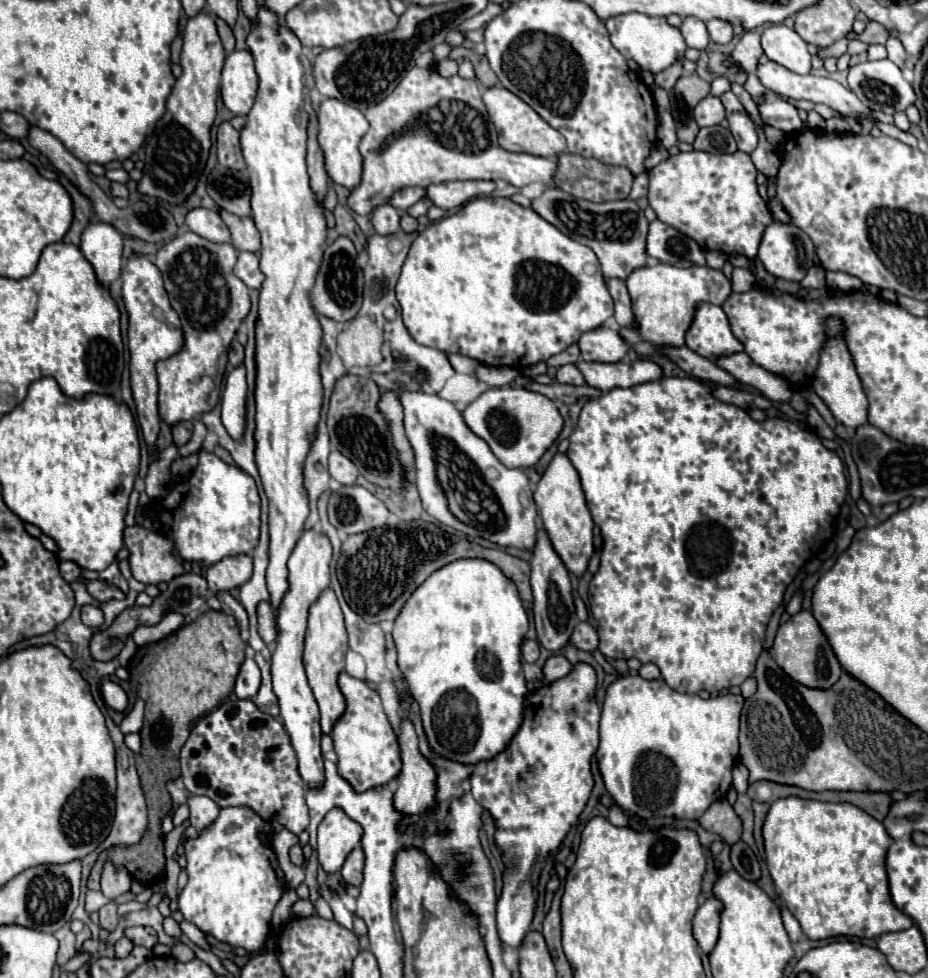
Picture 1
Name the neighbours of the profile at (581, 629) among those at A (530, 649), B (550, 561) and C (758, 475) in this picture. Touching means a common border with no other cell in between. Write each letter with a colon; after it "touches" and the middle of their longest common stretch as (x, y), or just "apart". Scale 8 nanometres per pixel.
A: apart
B: touches (572, 632)
C: touches (598, 637)

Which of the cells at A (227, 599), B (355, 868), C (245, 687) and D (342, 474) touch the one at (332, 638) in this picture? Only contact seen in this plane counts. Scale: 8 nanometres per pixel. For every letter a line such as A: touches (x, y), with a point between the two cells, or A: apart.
A: apart
B: apart
C: apart
D: apart

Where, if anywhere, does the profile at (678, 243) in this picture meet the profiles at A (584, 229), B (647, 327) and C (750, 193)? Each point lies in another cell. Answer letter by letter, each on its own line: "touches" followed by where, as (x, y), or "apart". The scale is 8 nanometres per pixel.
A: touches (645, 242)
B: touches (664, 262)
C: touches (682, 233)

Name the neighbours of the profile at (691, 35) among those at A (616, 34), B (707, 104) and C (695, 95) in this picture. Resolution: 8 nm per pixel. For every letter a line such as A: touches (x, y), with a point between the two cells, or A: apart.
A: touches (683, 37)
B: apart
C: apart

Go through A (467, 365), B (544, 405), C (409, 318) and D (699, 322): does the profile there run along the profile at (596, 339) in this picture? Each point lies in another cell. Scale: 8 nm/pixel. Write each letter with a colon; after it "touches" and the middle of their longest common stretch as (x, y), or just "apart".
A: apart
B: apart
C: touches (590, 329)
D: apart

